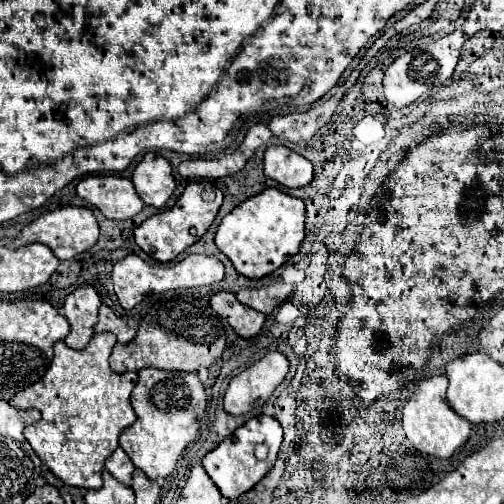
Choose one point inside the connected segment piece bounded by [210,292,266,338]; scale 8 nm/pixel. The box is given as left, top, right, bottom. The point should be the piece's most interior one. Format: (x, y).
(246, 322)

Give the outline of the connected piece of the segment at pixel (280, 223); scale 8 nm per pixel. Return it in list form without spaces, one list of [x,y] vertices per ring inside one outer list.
[[[266,188],[222,218],[214,242],[242,276],[264,278],[280,268],[290,256],[298,254],[304,240],[304,218],[302,200],[288,196],[278,188]]]

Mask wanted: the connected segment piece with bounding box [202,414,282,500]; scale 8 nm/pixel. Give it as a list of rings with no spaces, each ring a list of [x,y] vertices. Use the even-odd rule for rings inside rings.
[[[262,414],[262,416],[250,418],[232,436],[228,436],[212,452],[208,452],[202,460],[202,466],[208,472],[208,476],[214,480],[214,484],[220,488],[222,496],[232,500],[232,498],[238,498],[240,494],[252,490],[266,476],[266,472],[274,466],[280,444],[282,444],[282,426],[278,424],[278,420]],[[256,444],[268,446],[268,458],[266,460],[256,460],[256,456],[254,456]]]

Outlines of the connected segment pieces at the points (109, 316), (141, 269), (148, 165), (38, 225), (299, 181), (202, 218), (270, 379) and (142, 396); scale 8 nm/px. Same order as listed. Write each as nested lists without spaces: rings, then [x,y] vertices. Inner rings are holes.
[[[100,306],[100,316],[98,316],[98,322],[94,326],[94,332],[112,332],[118,342],[126,344],[130,342],[134,336],[136,336],[136,330],[132,330],[120,316],[116,316],[112,312],[112,308],[108,306]]]
[[[130,254],[122,258],[120,262],[114,264],[112,270],[112,282],[114,282],[114,292],[124,310],[134,308],[144,296],[166,292],[166,290],[178,290],[178,288],[192,288],[192,286],[206,286],[220,282],[224,278],[224,266],[220,260],[212,256],[202,256],[202,254],[188,254],[184,260],[180,260],[174,266],[150,266],[142,258]]]
[[[148,152],[132,174],[138,196],[148,204],[162,208],[176,188],[172,166],[166,158],[156,152]]]
[[[62,206],[58,210],[46,212],[40,218],[36,218],[32,224],[28,224],[26,228],[22,228],[22,232],[18,234],[18,238],[14,240],[16,248],[26,246],[26,244],[34,244],[34,242],[42,242],[42,244],[50,246],[52,252],[60,260],[68,260],[68,258],[74,258],[76,254],[92,248],[98,242],[98,222],[96,222],[92,210],[88,210],[88,208]]]
[[[286,146],[266,148],[264,174],[286,188],[302,188],[314,178],[312,164]]]
[[[192,182],[192,184],[186,186],[184,194],[178,198],[178,202],[176,202],[172,208],[160,212],[160,214],[156,214],[156,216],[152,216],[152,218],[148,218],[148,220],[144,220],[144,222],[134,230],[136,244],[138,244],[148,256],[152,256],[154,260],[158,260],[158,262],[170,262],[170,260],[174,260],[184,248],[192,246],[196,240],[202,238],[202,234],[204,234],[204,232],[210,228],[210,224],[214,222],[220,206],[222,206],[222,192],[220,192],[214,184],[210,184],[210,182]],[[192,228],[196,228],[196,234],[190,234]]]
[[[270,352],[236,378],[230,380],[224,394],[224,410],[232,416],[250,412],[254,406],[264,404],[276,386],[288,374],[288,360],[280,352]]]
[[[144,368],[138,372],[138,382],[132,390],[132,408],[136,412],[136,422],[120,434],[120,446],[130,456],[136,468],[140,468],[150,480],[166,478],[176,468],[176,462],[184,448],[196,438],[200,428],[200,418],[206,410],[206,392],[198,374],[188,372],[166,372],[158,368]]]

